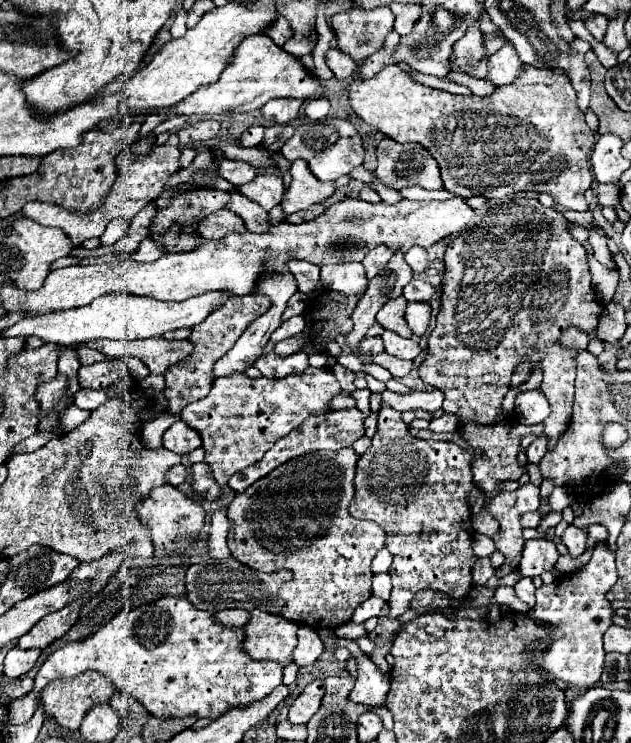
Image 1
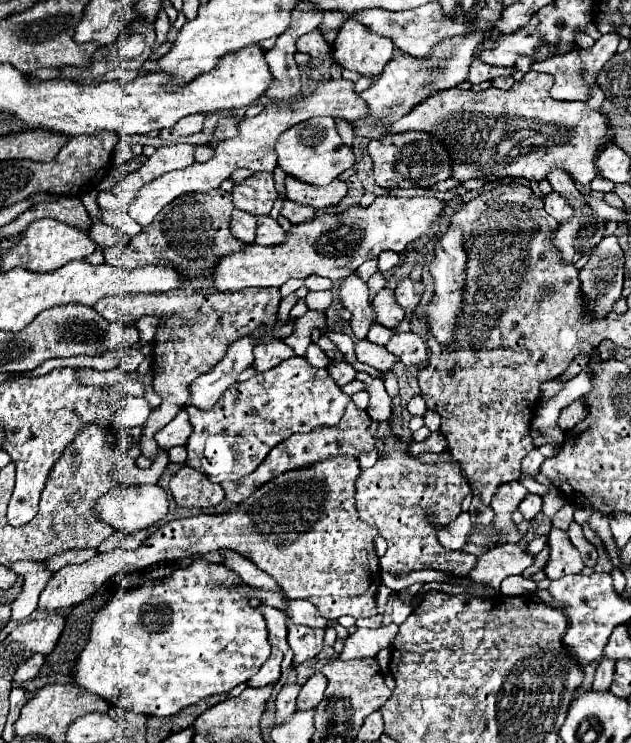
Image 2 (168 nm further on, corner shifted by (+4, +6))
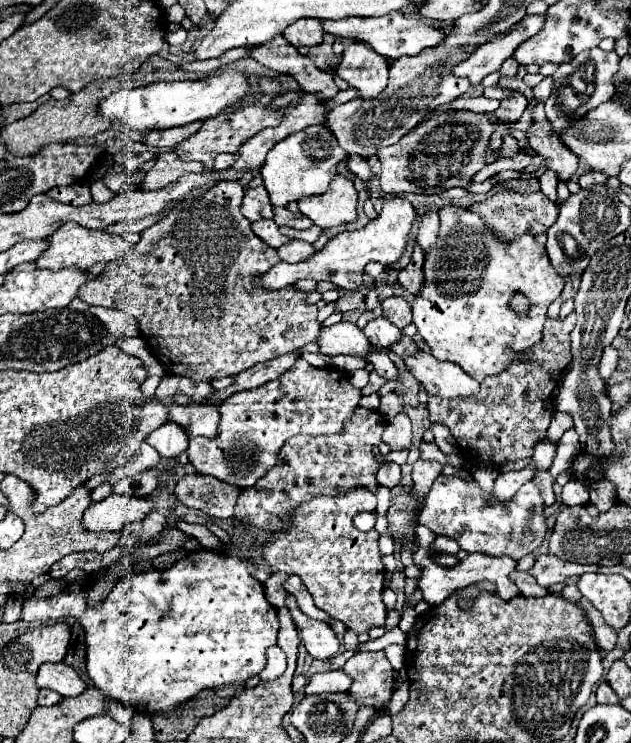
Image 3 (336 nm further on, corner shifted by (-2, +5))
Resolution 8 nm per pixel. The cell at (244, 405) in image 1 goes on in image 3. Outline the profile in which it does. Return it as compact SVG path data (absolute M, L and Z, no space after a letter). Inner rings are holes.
M298 357L296 363L278 379L224 399L220 405L218 437L194 437L188 445L190 463L200 475L210 475L242 489L254 487L256 481L272 469L280 447L290 437L298 433L342 433L344 423L352 417L360 397L360 389L354 389L348 383L346 373L336 369L318 369Z

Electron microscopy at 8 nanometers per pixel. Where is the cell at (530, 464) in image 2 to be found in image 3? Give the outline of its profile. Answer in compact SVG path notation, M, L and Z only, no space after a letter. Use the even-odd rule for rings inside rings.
M440 475L426 495L424 507L420 509L418 523L426 525L436 535L446 535L458 541L460 549L468 553L488 553L488 555L508 555L512 559L522 559L524 555L538 549L546 535L546 519L542 517L544 501L540 497L540 487L534 479L524 483L516 493L516 499L508 503L498 503L492 495L482 497L478 485L466 483L460 477ZM492 503L492 507L490 507ZM492 509L492 519L490 519Z

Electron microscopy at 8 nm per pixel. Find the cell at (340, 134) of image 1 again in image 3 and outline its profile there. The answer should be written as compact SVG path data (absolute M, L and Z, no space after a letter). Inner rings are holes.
M324 123L306 127L288 139L282 139L276 147L270 149L266 163L260 169L272 205L288 205L290 201L298 201L304 195L324 193L330 181L338 175L338 165L346 157L348 153L336 143L334 133Z

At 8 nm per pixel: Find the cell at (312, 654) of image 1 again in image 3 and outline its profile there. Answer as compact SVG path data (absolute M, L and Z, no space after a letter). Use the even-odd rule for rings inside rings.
M286 593L284 601L286 601L286 607L290 611L290 617L300 633L300 639L302 639L306 651L314 659L328 659L328 657L336 655L340 643L338 643L338 637L332 631L332 627L328 623L316 621L316 619L310 619L308 615L304 615L292 593Z

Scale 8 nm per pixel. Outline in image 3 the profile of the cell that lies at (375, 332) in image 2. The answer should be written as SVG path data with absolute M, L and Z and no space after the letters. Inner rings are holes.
M402 333L402 339L400 339L398 343L394 343L390 349L392 349L392 351L398 355L398 357L412 355L412 353L416 353L416 351L418 351L416 343L412 341L412 337L408 337L408 335L404 335L404 333Z

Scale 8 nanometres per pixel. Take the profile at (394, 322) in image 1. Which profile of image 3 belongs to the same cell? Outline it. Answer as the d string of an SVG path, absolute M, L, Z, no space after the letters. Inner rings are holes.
M388 297L382 301L384 317L390 319L398 329L404 329L412 321L412 311L410 305L404 297Z

